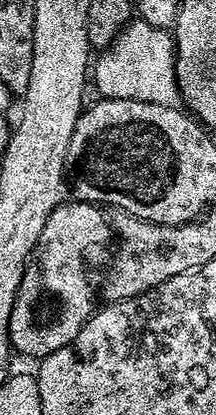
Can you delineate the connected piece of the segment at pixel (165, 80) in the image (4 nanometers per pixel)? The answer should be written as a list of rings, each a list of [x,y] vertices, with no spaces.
[[[141,19],[131,20],[114,44],[99,57],[102,58],[99,61],[97,58],[92,65],[92,84],[102,97],[136,99],[161,105],[179,104],[176,41],[165,28],[149,25]]]

